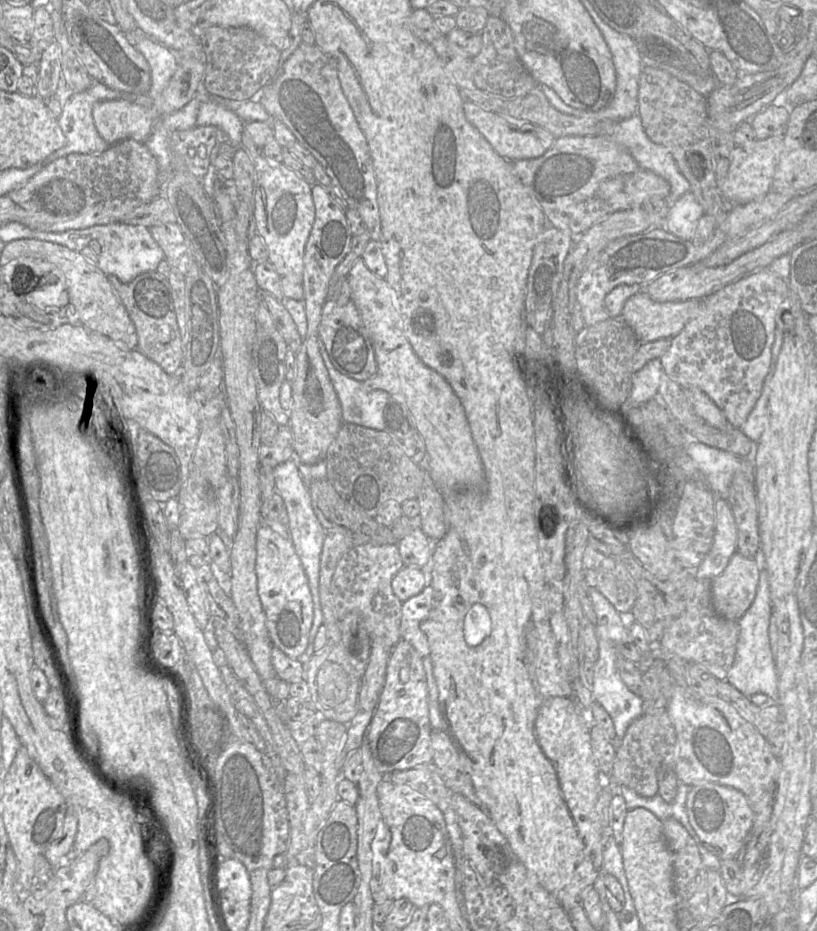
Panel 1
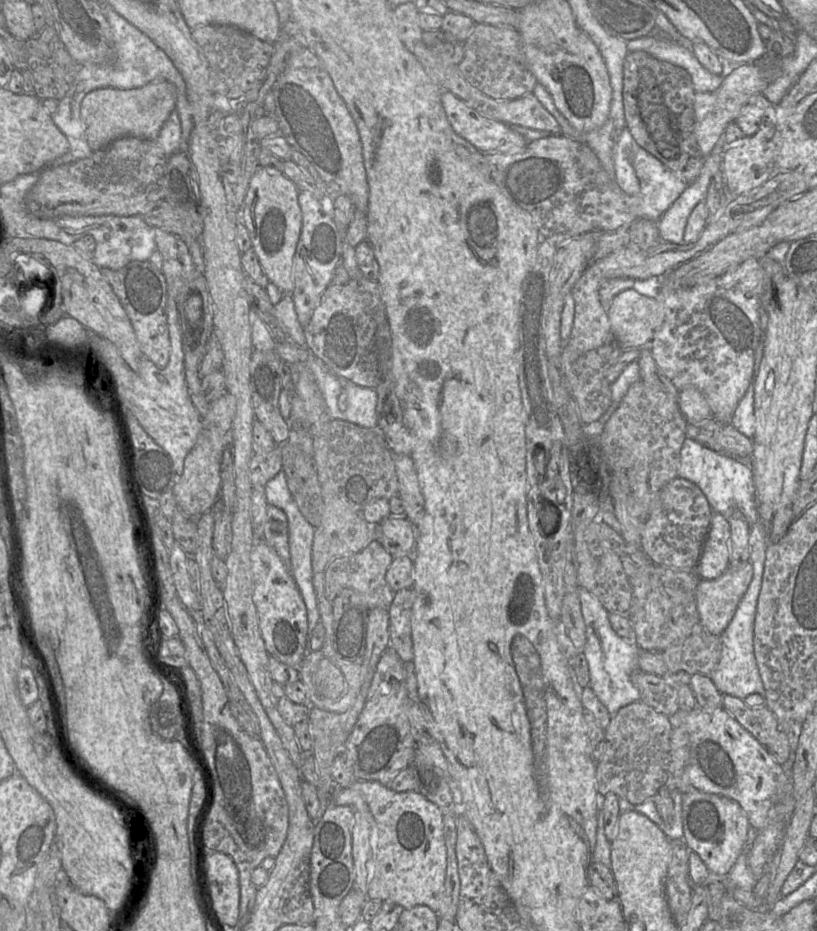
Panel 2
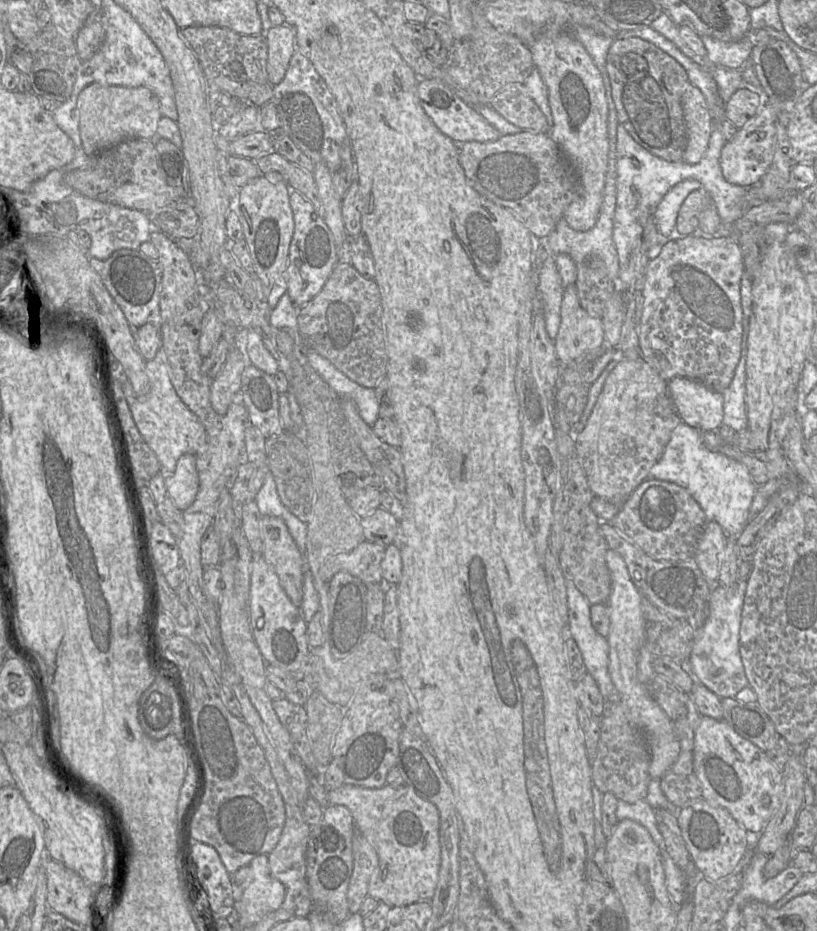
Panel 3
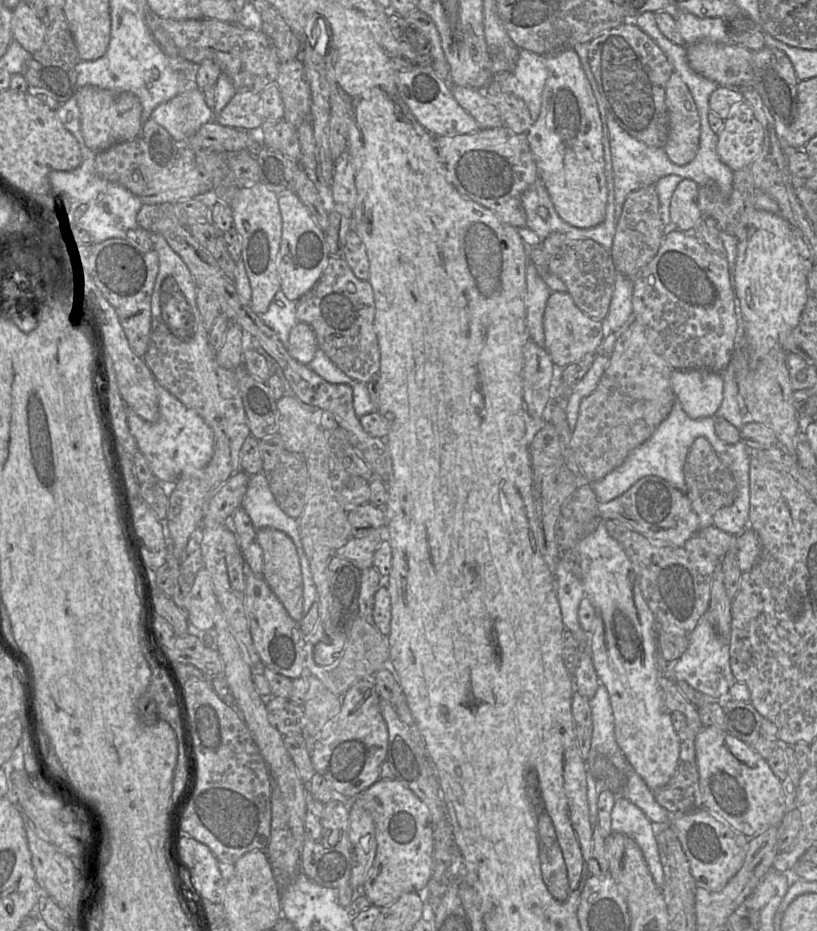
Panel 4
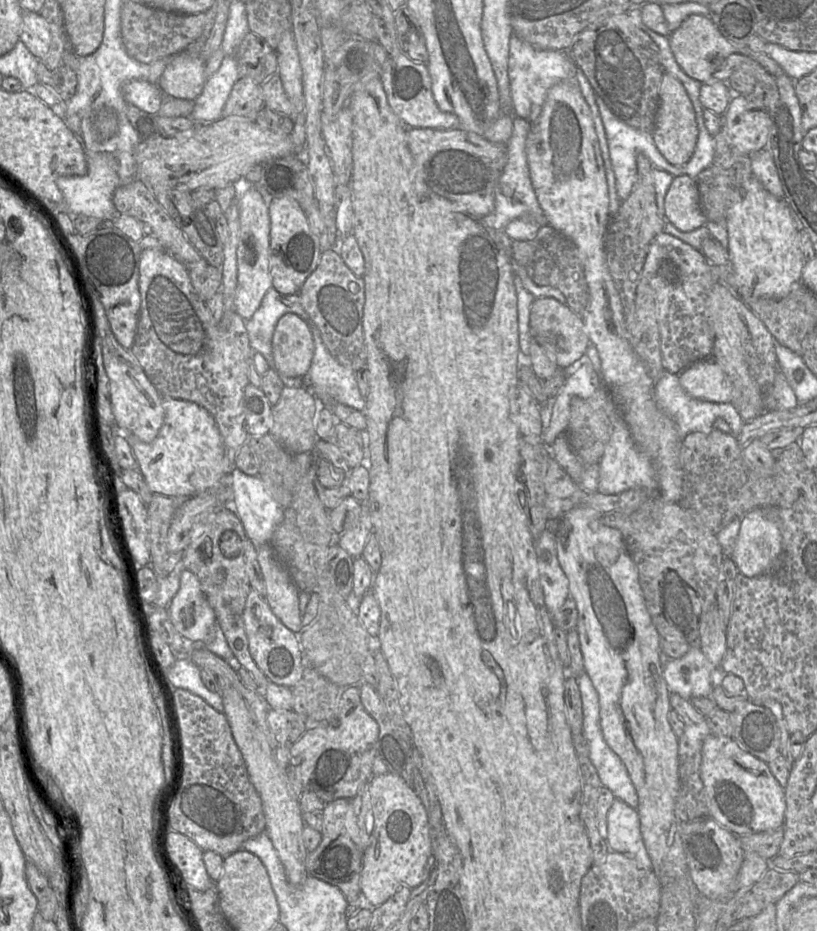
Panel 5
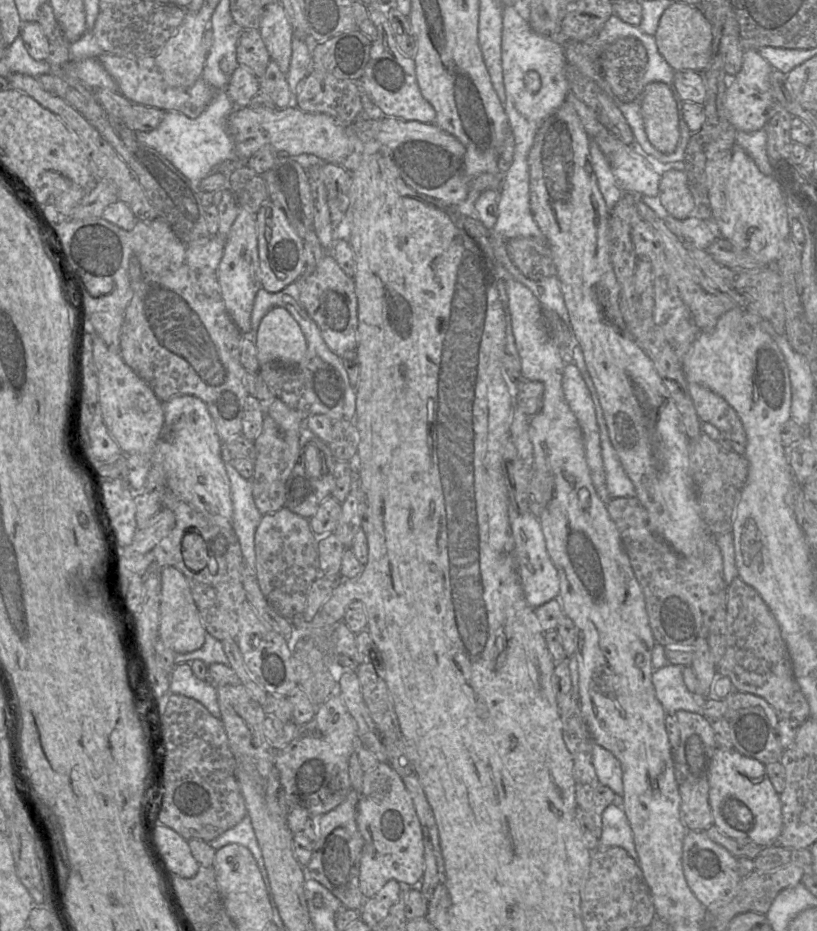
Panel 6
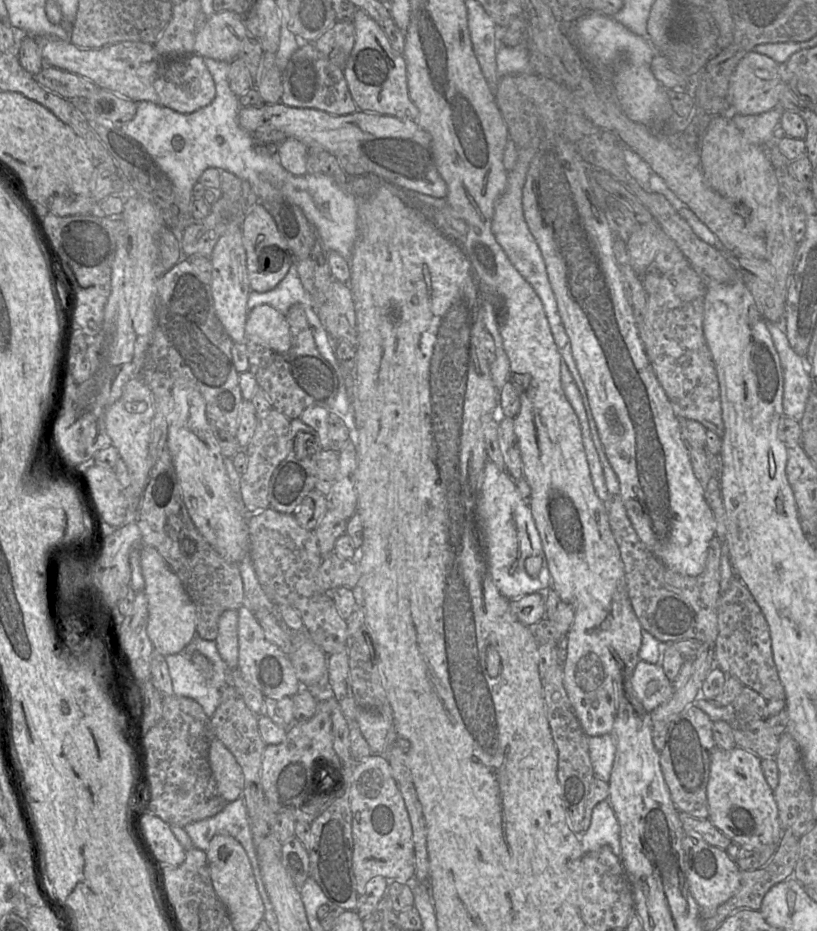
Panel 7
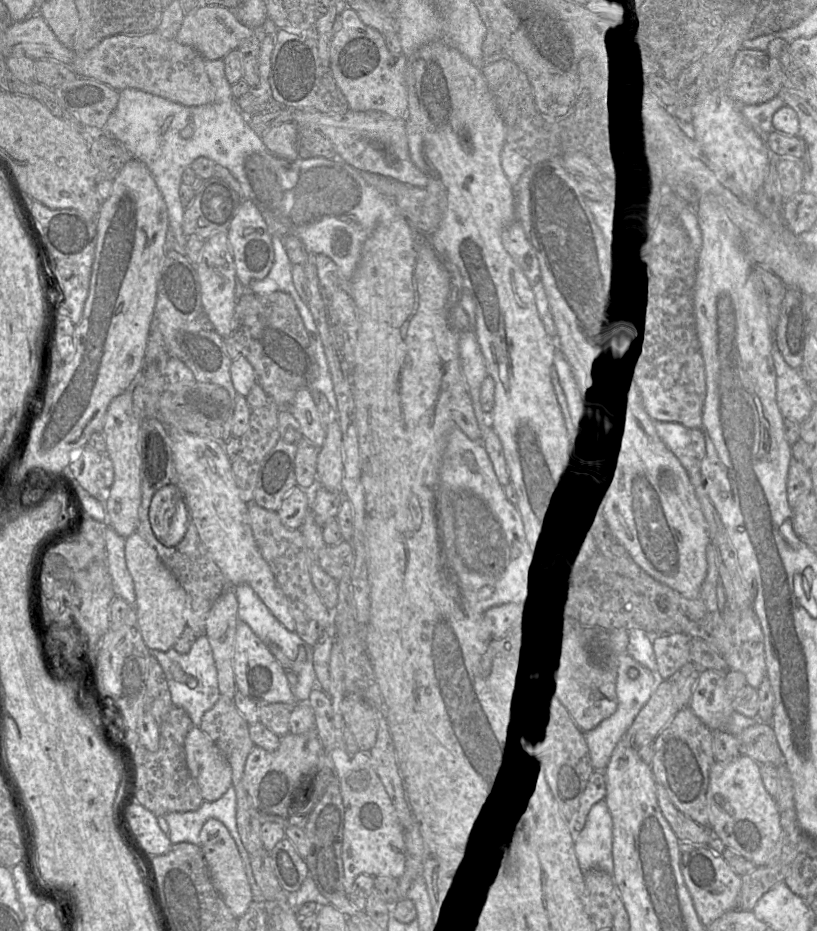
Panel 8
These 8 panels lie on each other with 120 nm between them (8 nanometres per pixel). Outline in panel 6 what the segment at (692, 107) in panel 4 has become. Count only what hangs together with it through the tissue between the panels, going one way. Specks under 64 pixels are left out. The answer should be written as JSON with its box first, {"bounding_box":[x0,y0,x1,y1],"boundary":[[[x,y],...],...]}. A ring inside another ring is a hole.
{"bounding_box":[640,82,680,153],"boundary":[[[662,82],[651,83],[640,102],[649,141],[662,153],[674,152],[680,140],[680,114],[672,88]]]}

